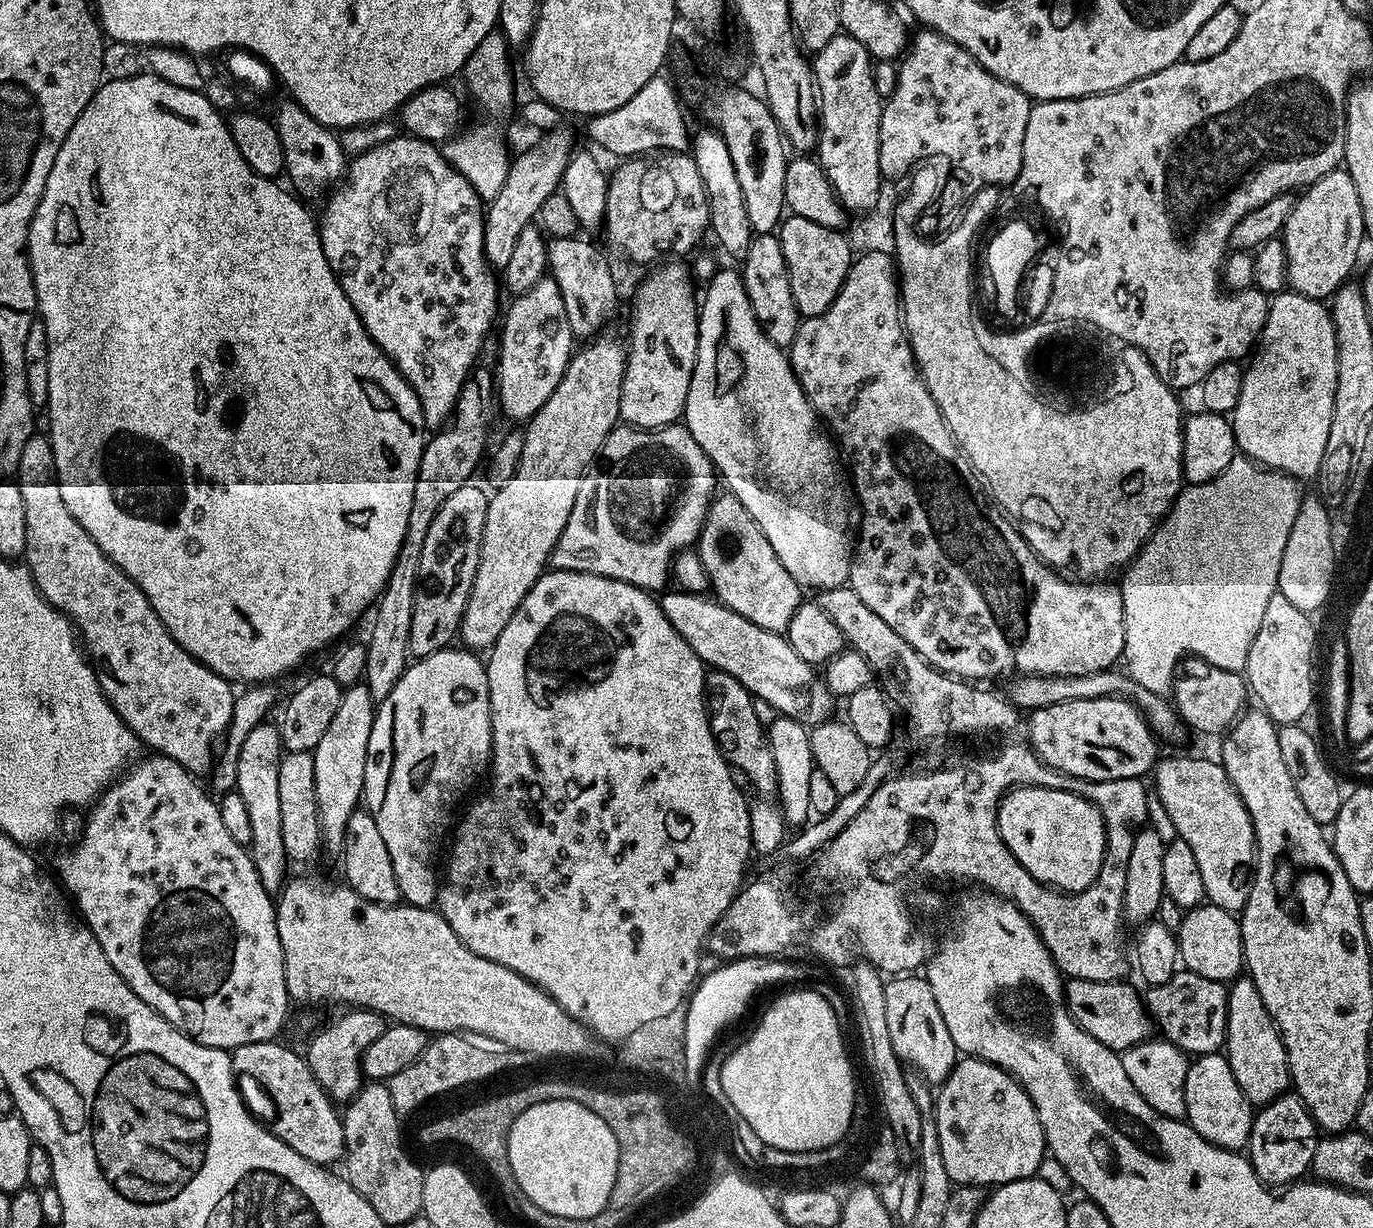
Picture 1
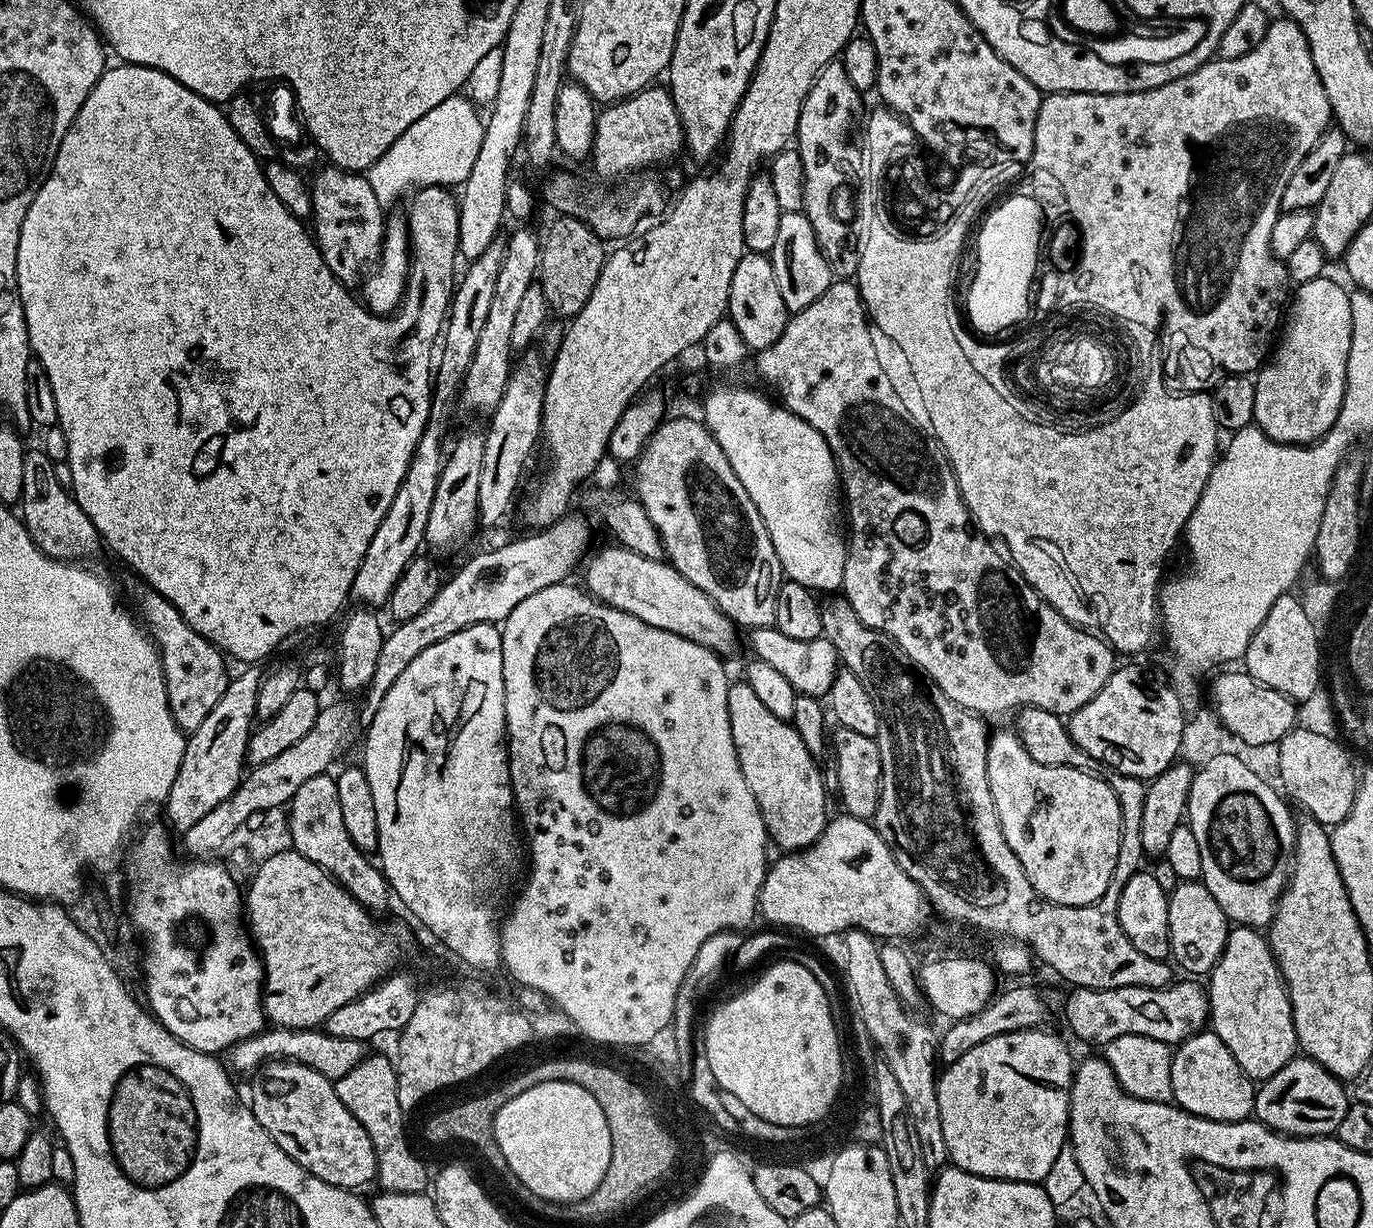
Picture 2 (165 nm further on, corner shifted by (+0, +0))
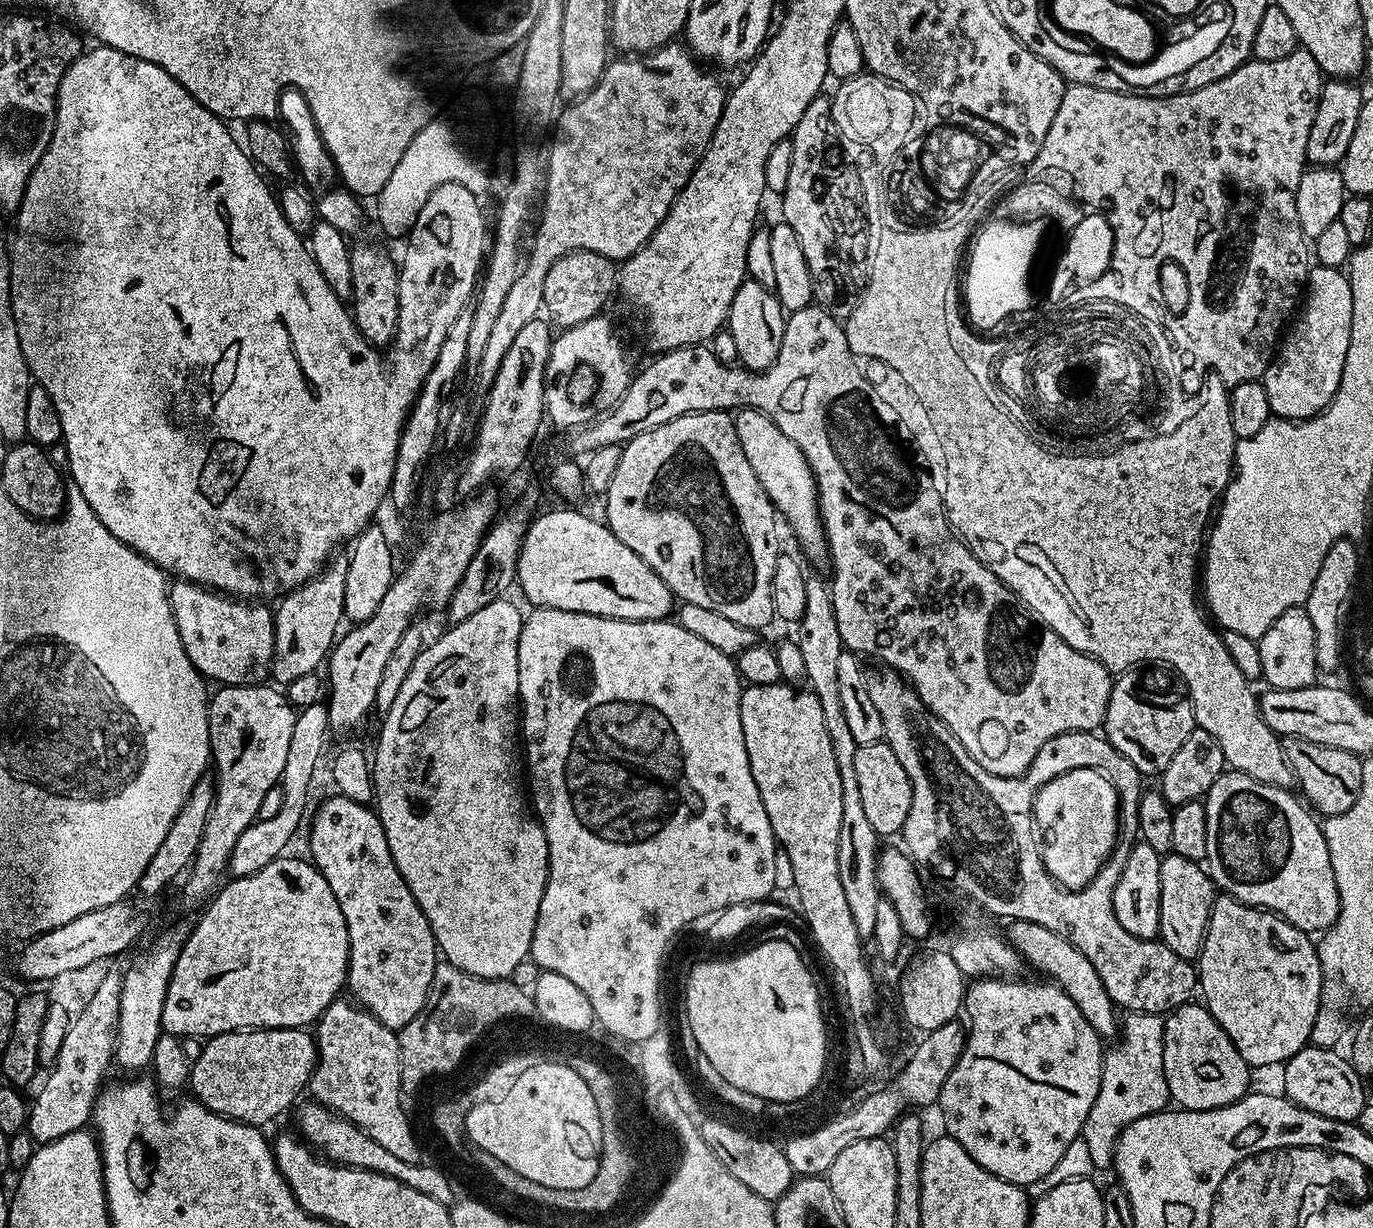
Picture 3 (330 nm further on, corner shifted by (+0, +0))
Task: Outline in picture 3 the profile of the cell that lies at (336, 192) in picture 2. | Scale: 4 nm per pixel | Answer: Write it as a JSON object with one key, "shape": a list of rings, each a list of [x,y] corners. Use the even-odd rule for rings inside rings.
{"shape":[[[360,244],[348,253],[352,298],[350,311],[356,321],[356,328],[373,346],[387,346],[396,337],[398,326],[398,286],[400,274],[397,261],[392,261],[380,248],[372,244]]]}

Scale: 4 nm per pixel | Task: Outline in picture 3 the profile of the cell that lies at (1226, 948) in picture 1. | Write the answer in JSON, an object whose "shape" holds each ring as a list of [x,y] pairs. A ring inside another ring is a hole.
{"shape":[[[1168,854],[1160,861],[1160,934],[1159,939],[1174,954],[1195,961],[1204,944],[1208,915],[1212,912],[1214,885],[1212,877],[1197,861]]]}

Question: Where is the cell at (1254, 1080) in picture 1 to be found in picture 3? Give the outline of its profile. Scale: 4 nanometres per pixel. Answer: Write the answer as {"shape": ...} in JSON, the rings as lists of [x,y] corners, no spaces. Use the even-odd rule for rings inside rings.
{"shape":[[[1227,894],[1217,895],[1213,899],[1212,912],[1208,915],[1208,929],[1204,935],[1204,944],[1200,948],[1198,957],[1198,988],[1201,993],[1204,991],[1202,1000],[1208,1013],[1222,1026],[1222,1030],[1234,1042],[1238,1054],[1242,1054],[1244,1061],[1251,1067],[1269,1065],[1270,1063],[1287,1064],[1291,1056],[1298,1054],[1298,1050],[1309,1047],[1314,1020],[1318,1017],[1320,991],[1323,986],[1322,970],[1316,947],[1317,945],[1309,933],[1298,930],[1293,924],[1286,922],[1274,912],[1265,912],[1263,908],[1252,908],[1249,904],[1243,904],[1240,900]]]}

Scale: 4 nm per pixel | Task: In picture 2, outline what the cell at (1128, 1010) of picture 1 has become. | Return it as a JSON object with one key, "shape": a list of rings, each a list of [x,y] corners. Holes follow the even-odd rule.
{"shape":[[[1024,984],[1021,988],[1008,988],[1005,992],[997,991],[990,1003],[982,1006],[982,1010],[978,1010],[978,1014],[970,1014],[966,1018],[951,1021],[947,1025],[949,1028],[945,1030],[944,1036],[942,1032],[938,1040],[939,1059],[945,1065],[953,1064],[958,1062],[958,1058],[962,1058],[962,1054],[966,1054],[966,1050],[974,1050],[974,1046],[986,1042],[998,1034],[1038,1028],[1047,1025],[1047,1020],[1048,1004],[1038,989]]]}

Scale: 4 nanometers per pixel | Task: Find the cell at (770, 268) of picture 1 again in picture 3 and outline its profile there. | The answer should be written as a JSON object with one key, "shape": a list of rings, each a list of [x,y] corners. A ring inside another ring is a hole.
{"shape":[[[745,278],[734,294],[734,302],[730,302],[726,321],[726,330],[734,338],[734,346],[738,346],[736,360],[752,372],[765,372],[778,358],[778,350],[782,350],[785,319],[784,307],[775,291]]]}

